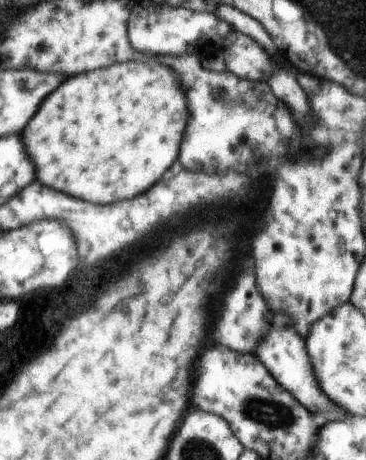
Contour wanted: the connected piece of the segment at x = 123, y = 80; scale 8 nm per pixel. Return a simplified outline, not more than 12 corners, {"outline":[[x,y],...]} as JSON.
{"outline":[[156,60],[72,76],[21,135],[92,204],[176,162],[184,88]]}

